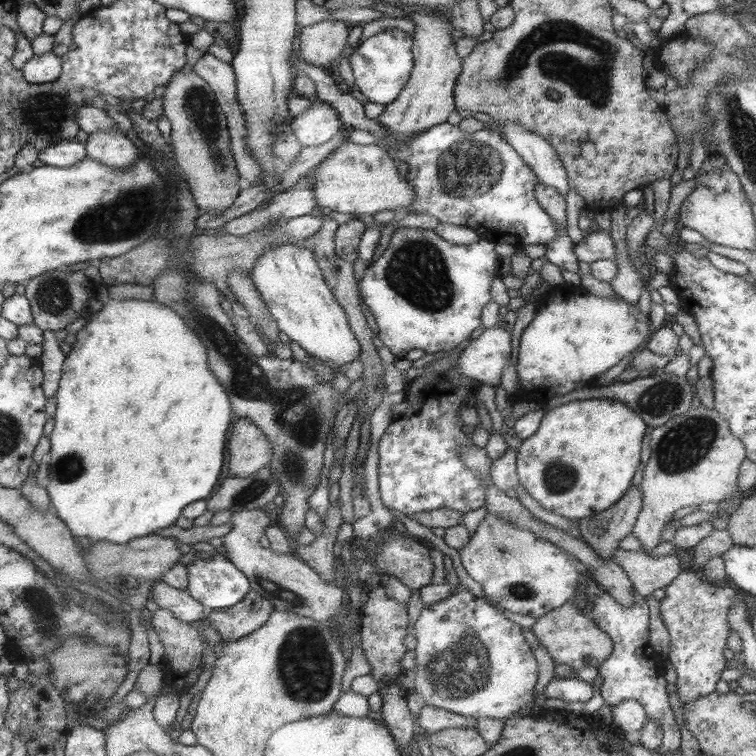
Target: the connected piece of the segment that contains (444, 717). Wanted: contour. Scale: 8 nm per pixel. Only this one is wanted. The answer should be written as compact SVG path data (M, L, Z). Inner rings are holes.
M424 704L415 718L415 726L420 726L427 736L445 730L445 728L473 728L476 730L477 719L471 716L459 716L443 708L433 708Z

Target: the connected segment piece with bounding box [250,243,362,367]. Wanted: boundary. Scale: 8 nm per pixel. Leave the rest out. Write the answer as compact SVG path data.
M297 243L275 246L262 252L250 277L280 332L318 362L341 366L358 358L362 344L355 338L346 312L322 278L313 252Z

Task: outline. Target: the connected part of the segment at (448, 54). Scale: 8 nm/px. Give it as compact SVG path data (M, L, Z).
M415 10L409 14L415 29L414 34L414 68L409 81L403 86L398 97L389 105L385 105L378 122L386 127L394 140L407 140L419 132L444 124L447 116L453 112L453 84L462 72L462 62L454 50L455 40L451 40L450 31L453 24L449 15L441 13L421 12Z

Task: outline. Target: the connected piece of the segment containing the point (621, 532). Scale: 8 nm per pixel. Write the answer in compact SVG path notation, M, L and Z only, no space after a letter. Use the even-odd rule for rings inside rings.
M632 486L615 505L609 506L602 513L581 518L575 524L582 540L597 553L597 557L612 560L613 551L630 534L641 508L640 487Z

